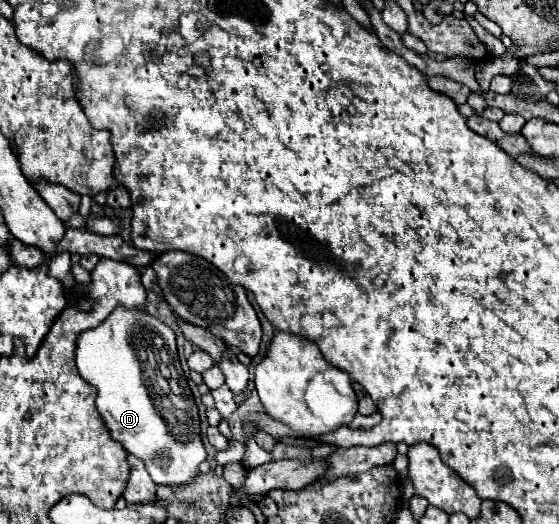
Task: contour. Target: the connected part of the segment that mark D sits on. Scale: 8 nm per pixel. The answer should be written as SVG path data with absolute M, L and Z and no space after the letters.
M120 305L108 315L108 319L104 319L104 323L78 335L76 367L80 377L96 387L96 409L102 415L112 439L116 439L126 453L132 453L144 461L152 481L158 485L182 485L198 475L198 465L206 459L206 451L198 433L198 407L180 367L174 331L166 323L148 315L144 309L128 309Z

